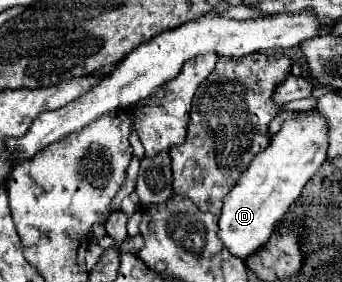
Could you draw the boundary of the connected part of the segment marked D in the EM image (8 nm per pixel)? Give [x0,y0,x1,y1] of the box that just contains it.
[218,110,326,260]

